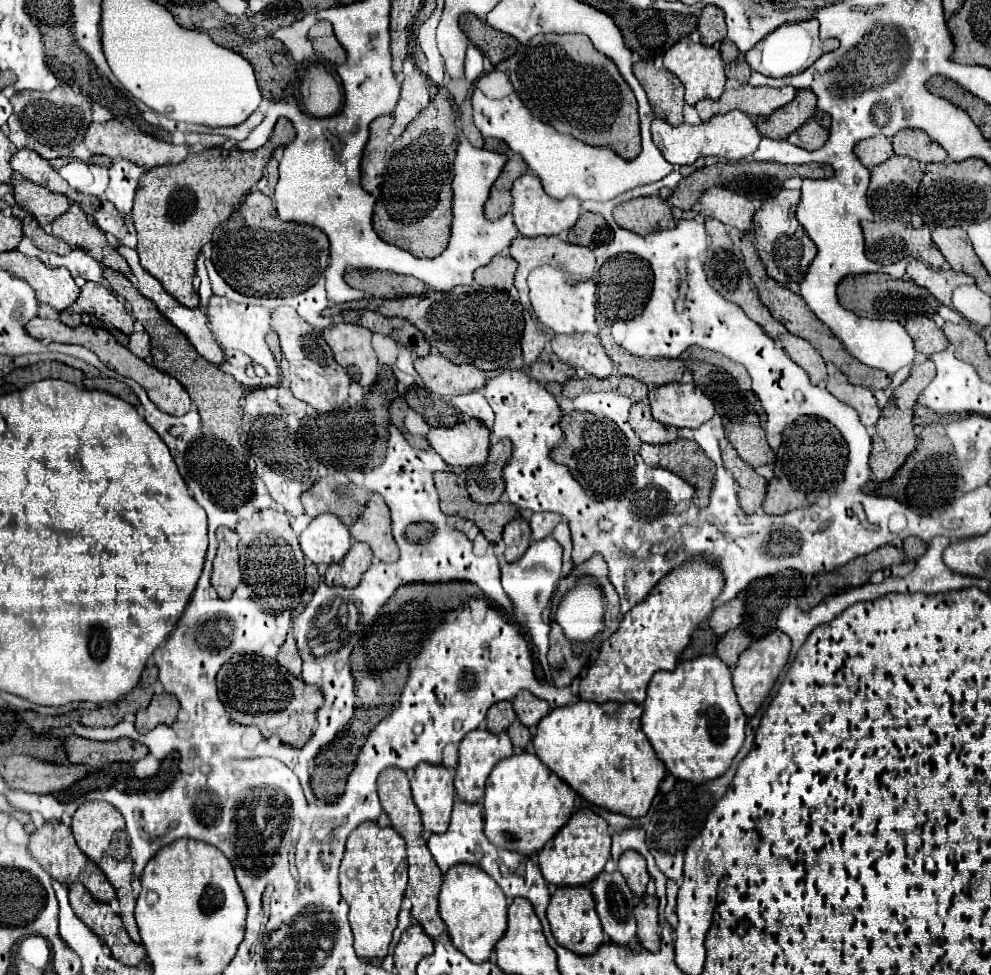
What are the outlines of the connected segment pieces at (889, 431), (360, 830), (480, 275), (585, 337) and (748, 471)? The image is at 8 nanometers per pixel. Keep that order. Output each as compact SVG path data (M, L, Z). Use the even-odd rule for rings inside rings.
M931 358L917 362L911 368L909 378L899 388L895 388L891 400L881 410L881 418L879 418L879 422L875 426L875 434L873 434L873 452L871 452L871 460L869 460L871 470L877 476L877 480L891 478L895 474L895 470L905 462L905 458L913 452L913 448L917 444L917 438L913 434L913 404L915 404L919 392L931 382L933 374L935 374L935 364Z
M377 822L359 824L347 838L345 856L339 868L339 882L341 894L351 906L349 922L355 936L357 956L387 956L407 886L407 858L403 838L391 826L381 828Z
M495 256L489 266L483 266L475 272L475 282L481 286L493 286L509 290L513 286L513 274L517 270L517 262L511 256Z
M559 334L551 340L551 346L561 362L573 368L583 368L595 378L607 378L613 370L613 364L595 334Z
M727 438L721 440L721 456L727 470L731 470L739 482L739 504L747 514L753 514L767 494L767 480L759 476L747 462L739 458Z

